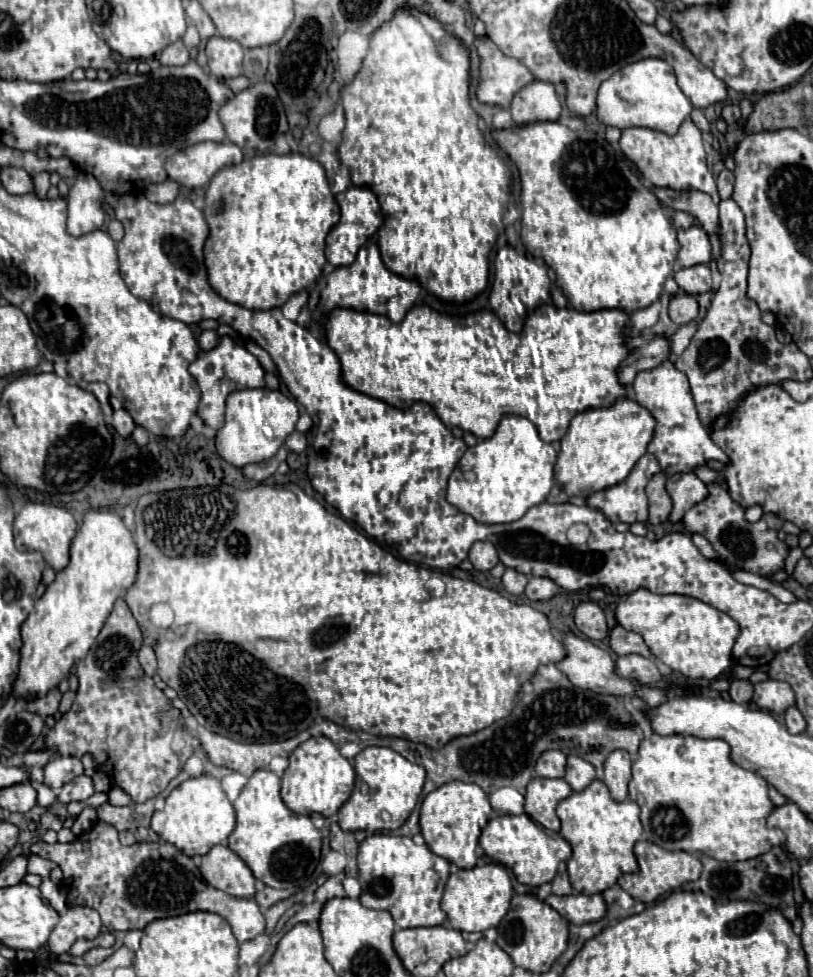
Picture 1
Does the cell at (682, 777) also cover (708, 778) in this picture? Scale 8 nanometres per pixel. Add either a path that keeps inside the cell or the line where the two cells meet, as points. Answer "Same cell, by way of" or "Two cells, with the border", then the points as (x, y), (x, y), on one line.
Same cell, by way of (686, 780)

